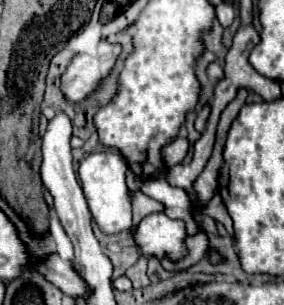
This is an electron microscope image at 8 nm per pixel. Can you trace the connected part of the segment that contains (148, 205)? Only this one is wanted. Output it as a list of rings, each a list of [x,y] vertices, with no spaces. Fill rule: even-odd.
[[[134,191],[134,199],[132,199],[132,205],[134,205],[134,223],[132,223],[132,233],[136,231],[136,225],[144,219],[144,217],[148,217],[148,215],[152,215],[152,213],[162,213],[166,207],[160,203],[160,201],[154,201],[154,199],[150,199],[150,197],[144,197],[140,191]]]

